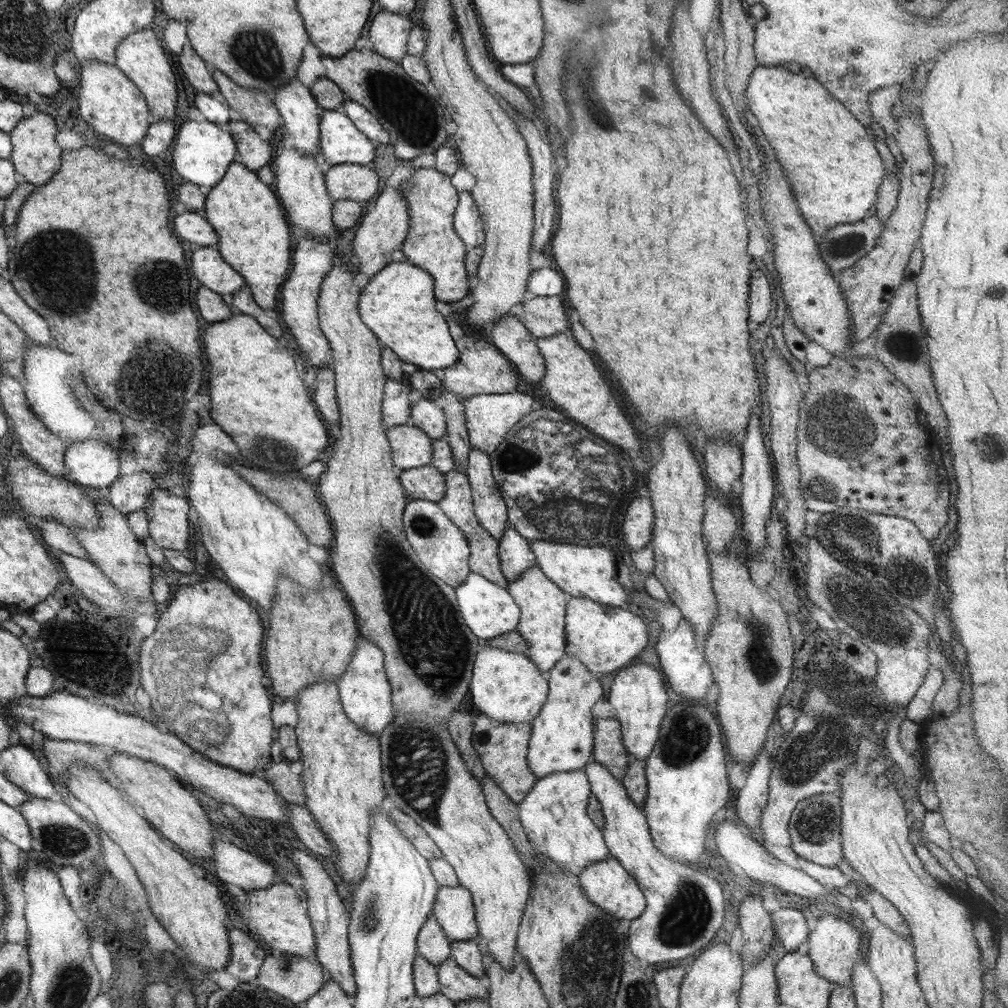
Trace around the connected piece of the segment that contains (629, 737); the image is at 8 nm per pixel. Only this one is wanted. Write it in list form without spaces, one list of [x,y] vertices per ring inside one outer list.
[[[629,664],[618,673],[610,686],[608,702],[614,707],[616,720],[620,723],[623,745],[631,759],[645,760],[653,751],[662,721],[669,709],[668,690],[662,672],[648,664]]]

